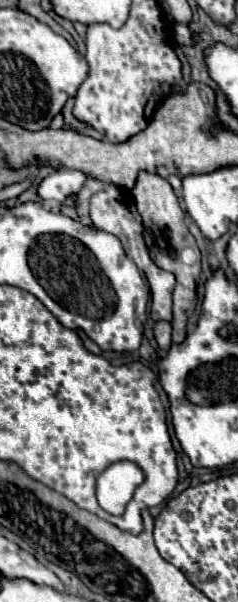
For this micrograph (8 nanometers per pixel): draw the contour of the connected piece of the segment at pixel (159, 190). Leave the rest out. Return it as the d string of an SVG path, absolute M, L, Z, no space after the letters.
M139 172L137 184L131 190L135 198L135 206L143 218L143 238L145 246L149 248L151 254L161 256L161 258L151 258L159 268L169 270L177 278L177 286L173 292L173 342L183 342L185 340L185 326L187 326L187 316L191 310L195 310L195 300L197 300L197 274L201 274L201 254L195 244L193 234L189 232L185 224L185 214L179 206L179 200L169 186L169 182L161 176L149 174L149 172Z

